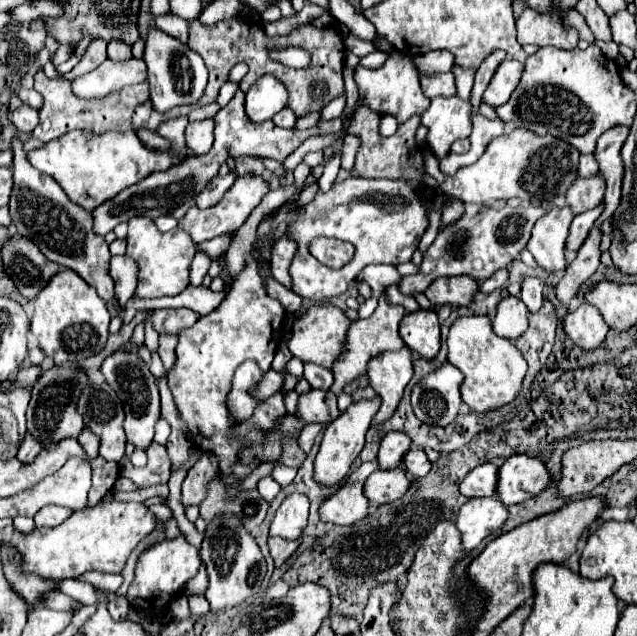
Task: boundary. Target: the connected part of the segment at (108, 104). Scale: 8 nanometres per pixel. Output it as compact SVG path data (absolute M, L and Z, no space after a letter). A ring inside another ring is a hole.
M43 69L35 73L35 91L43 95L43 107L41 107L39 125L33 129L33 135L37 139L41 139L43 143L53 141L53 139L57 139L57 137L61 137L61 135L65 135L67 131L73 131L73 129L83 129L83 131L91 131L91 133L133 129L131 117L133 117L135 105L145 103L149 99L149 85L147 85L147 81L143 81L139 85L123 87L123 89L115 91L113 95L103 97L101 101L79 99L77 95L73 95L69 81L65 81L65 79L49 79L43 73Z

